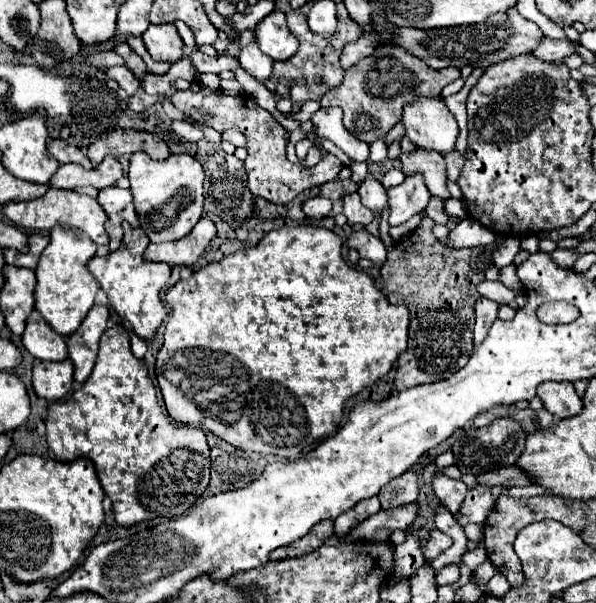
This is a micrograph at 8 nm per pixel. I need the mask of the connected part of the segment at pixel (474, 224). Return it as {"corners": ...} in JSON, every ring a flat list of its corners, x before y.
{"corners":[[471,217,463,219,451,233,451,243,461,247,477,247,477,245,489,245,495,241,495,233,491,229,485,229,479,221,473,221]]}

